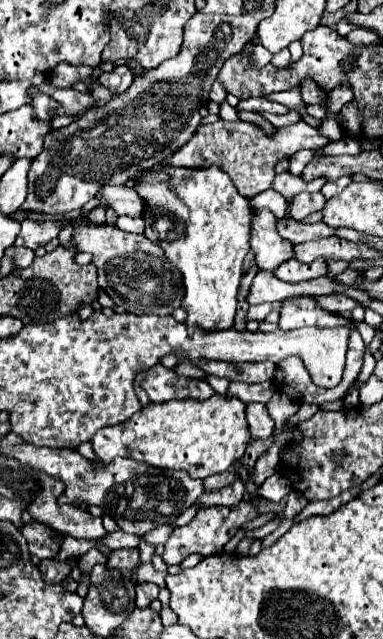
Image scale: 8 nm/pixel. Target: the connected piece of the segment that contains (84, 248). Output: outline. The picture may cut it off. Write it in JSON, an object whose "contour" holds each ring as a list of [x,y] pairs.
{"contour":[[[80,224],[74,228],[72,242],[78,252],[92,254],[98,270],[98,286],[132,314],[172,314],[182,304],[182,274],[170,266],[164,250],[144,234],[122,232],[116,224]]]}

